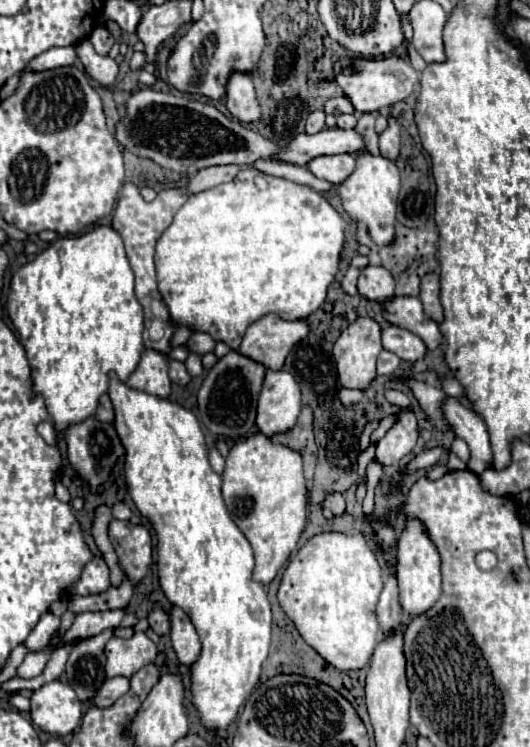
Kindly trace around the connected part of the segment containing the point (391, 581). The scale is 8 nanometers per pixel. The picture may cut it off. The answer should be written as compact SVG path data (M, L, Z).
M390 574L388 580L384 582L384 590L380 594L380 602L378 602L378 620L380 620L380 628L384 632L390 632L392 628L400 626L404 614L402 614L402 606L400 606L400 598L398 598L398 580L396 574Z

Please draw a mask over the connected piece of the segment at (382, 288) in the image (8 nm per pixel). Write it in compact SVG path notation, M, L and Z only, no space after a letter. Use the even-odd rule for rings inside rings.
M366 266L360 270L358 294L370 302L384 302L394 296L394 278L382 266Z

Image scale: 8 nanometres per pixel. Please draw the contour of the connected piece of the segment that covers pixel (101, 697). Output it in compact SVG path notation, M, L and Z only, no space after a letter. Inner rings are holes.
M116 676L116 678L108 678L100 688L98 688L98 694L94 694L94 698L90 698L90 706L96 706L96 708L108 708L112 706L120 696L124 696L130 688L130 682L128 678L122 678L122 676Z

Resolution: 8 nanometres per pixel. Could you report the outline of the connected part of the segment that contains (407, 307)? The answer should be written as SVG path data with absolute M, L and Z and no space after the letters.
M412 296L394 298L390 302L384 302L382 306L384 306L384 318L390 324L398 328L406 328L412 334L418 334L430 350L438 348L440 342L444 340L438 322L434 322L424 314L420 298L412 298Z

